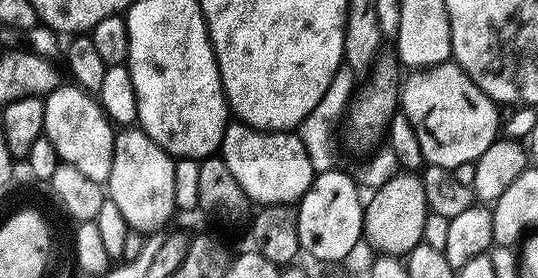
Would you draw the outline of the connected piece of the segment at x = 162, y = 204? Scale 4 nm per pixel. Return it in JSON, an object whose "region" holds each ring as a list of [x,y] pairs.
{"region":[[[124,126],[116,132],[114,142],[114,158],[110,166],[110,174],[106,181],[106,196],[122,210],[122,218],[126,218],[129,229],[136,229],[143,234],[151,234],[161,231],[164,223],[171,218],[172,212],[177,211],[174,202],[174,160],[169,156],[166,149],[158,146],[154,138],[150,138],[144,133],[144,129],[139,126]]]}

